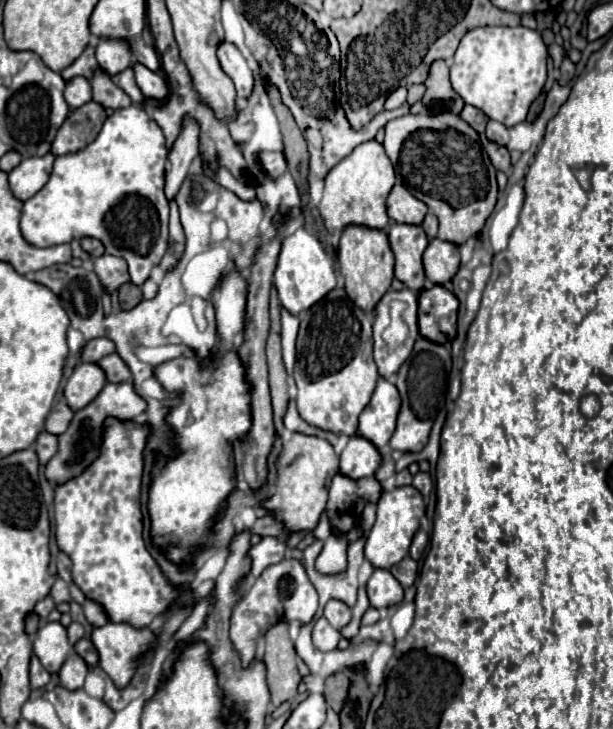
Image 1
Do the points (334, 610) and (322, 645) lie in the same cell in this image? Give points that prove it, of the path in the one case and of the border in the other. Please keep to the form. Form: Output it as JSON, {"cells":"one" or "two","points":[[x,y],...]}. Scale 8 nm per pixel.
{"cells":"two","points":[[323,616],[325,616],[325,619],[327,619],[327,621],[329,621],[329,623],[335,629],[340,630]]}

